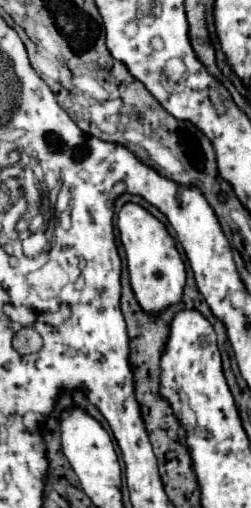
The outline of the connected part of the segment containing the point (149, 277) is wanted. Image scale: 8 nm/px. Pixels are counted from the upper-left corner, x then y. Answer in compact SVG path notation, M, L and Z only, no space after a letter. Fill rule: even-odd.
M125 204L117 214L117 228L121 234L121 244L127 256L129 284L135 294L135 300L145 314L157 318L169 306L181 302L185 286L185 264L175 248L175 240L169 236L167 228L145 208L137 204Z

